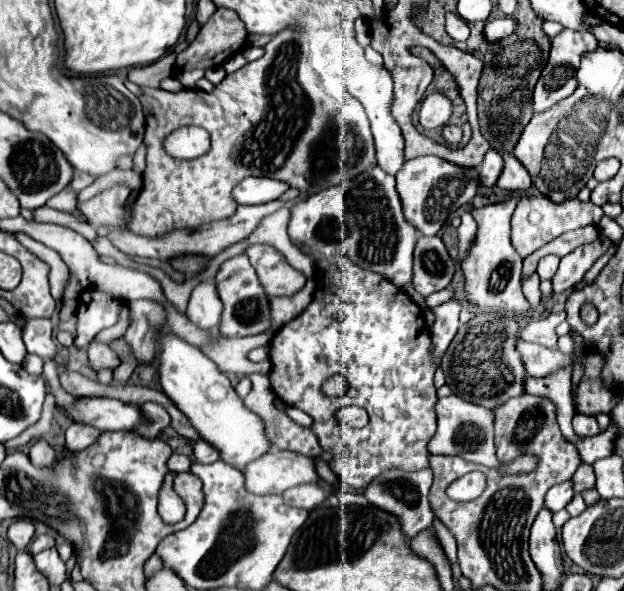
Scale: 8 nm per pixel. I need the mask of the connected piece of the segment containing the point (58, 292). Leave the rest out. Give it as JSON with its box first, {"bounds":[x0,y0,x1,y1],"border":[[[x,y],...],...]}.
{"bounds":[16,232,68,302],"border":[[[18,232],[16,236],[18,236],[18,240],[20,240],[20,244],[22,244],[24,248],[28,248],[30,252],[34,252],[42,262],[46,262],[46,264],[50,266],[50,274],[48,274],[50,290],[52,290],[54,300],[60,302],[60,300],[62,300],[62,290],[64,290],[64,286],[66,286],[66,282],[68,282],[68,266],[64,264],[64,260],[60,258],[60,254],[54,252],[52,248],[48,248],[48,246],[44,246],[44,244],[36,242],[36,240],[32,240],[30,236],[26,236],[26,234],[22,234],[22,232]]]}

